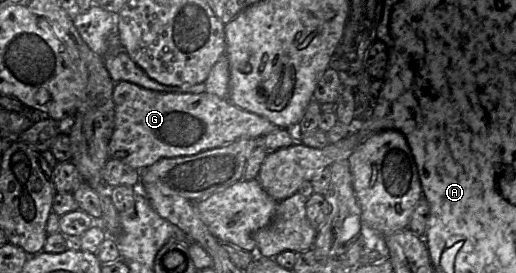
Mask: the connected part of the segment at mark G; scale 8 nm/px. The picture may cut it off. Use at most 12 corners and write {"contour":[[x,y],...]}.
{"contour":[[114,85],[109,158],[140,171],[277,128],[208,92]]}

